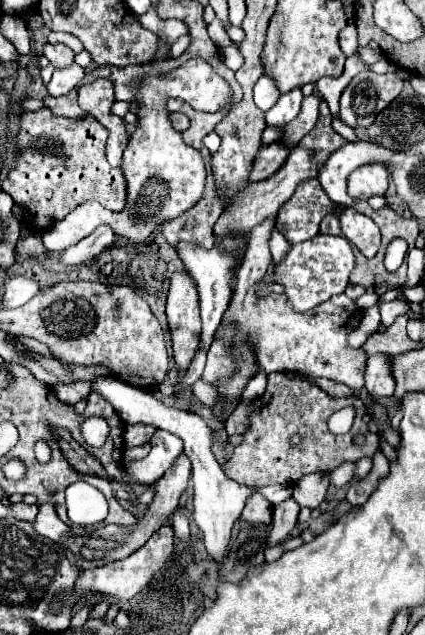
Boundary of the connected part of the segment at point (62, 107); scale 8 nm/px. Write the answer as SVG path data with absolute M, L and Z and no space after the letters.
M72 90L70 94L62 96L62 98L52 98L52 96L46 96L44 98L44 104L58 116L68 116L68 118L76 118L76 116L84 116L82 108L78 106L78 100L76 100L76 92Z

